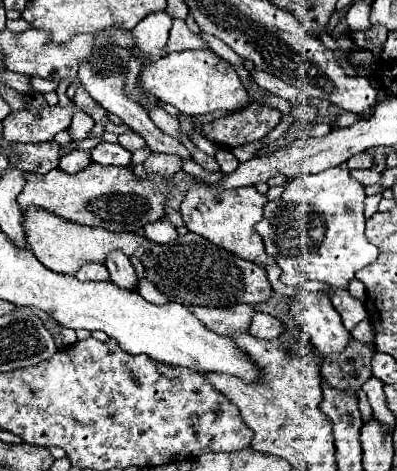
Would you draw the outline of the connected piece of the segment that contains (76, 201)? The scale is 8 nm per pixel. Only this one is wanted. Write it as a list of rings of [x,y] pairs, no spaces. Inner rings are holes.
[[[91,162],[85,170],[69,176],[59,168],[45,176],[27,174],[27,184],[19,194],[19,206],[25,210],[35,204],[61,218],[67,218],[85,226],[99,226],[111,232],[135,232],[145,224],[161,220],[165,216],[165,200],[175,188],[173,176],[149,174],[147,178],[135,178],[131,168],[125,166],[101,166]]]

